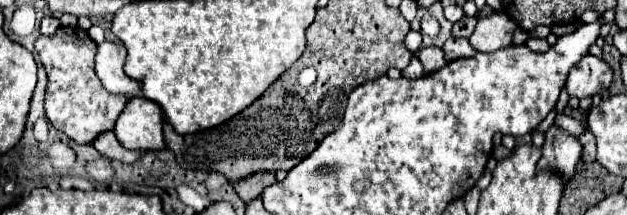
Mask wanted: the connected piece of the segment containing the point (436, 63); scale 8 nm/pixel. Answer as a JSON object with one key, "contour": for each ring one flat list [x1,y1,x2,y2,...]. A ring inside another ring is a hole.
{"contour":[[426,47,426,49,422,49,420,55,418,55,418,59,422,61,426,73,434,73,434,71,442,69,448,63,444,59,444,51,440,47]]}

